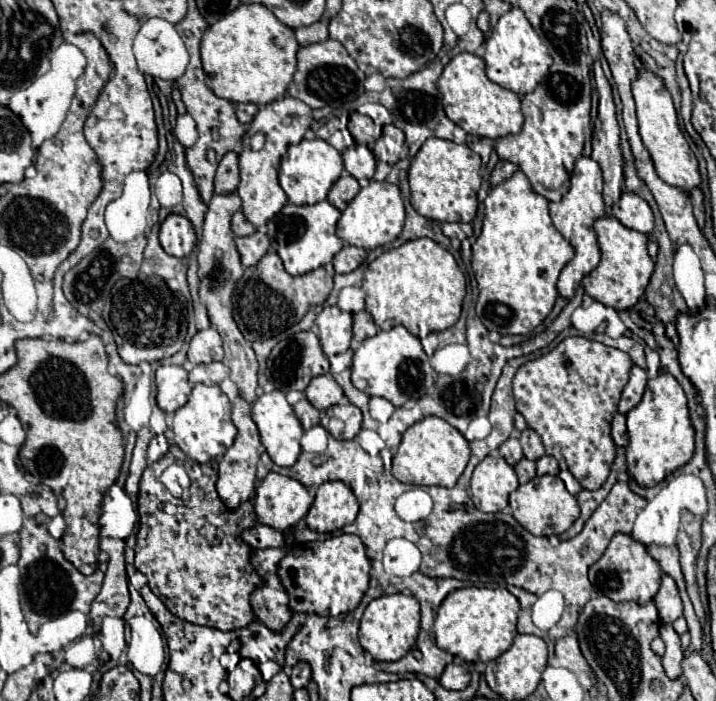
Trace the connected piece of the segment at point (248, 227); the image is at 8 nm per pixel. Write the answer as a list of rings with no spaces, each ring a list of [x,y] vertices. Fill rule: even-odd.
[[[238,211],[238,213],[232,217],[232,231],[234,231],[236,237],[246,237],[246,235],[254,233],[256,227],[254,227],[246,217],[244,217],[242,211]]]

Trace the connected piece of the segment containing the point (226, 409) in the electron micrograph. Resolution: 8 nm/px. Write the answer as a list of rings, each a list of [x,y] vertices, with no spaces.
[[[194,385],[188,401],[174,413],[172,419],[174,429],[174,443],[196,463],[208,463],[220,455],[234,443],[236,427],[232,423],[232,409],[230,399],[218,385]]]

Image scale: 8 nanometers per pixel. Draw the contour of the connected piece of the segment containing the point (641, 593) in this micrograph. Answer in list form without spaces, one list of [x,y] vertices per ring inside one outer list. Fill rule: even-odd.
[[[618,533],[612,537],[604,555],[590,567],[590,583],[600,595],[610,597],[612,601],[634,601],[638,605],[646,605],[654,599],[660,589],[660,565],[648,555],[646,547],[634,541],[630,535]]]

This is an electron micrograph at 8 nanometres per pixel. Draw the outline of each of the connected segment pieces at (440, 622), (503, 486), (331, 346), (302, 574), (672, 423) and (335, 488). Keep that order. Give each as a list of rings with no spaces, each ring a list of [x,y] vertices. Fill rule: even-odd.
[[[468,587],[452,591],[440,605],[434,621],[436,645],[464,661],[494,661],[498,659],[516,637],[518,599],[508,589]]]
[[[488,455],[472,473],[470,497],[478,511],[496,513],[508,505],[508,495],[516,487],[518,479],[514,469],[500,455]]]
[[[324,305],[324,309],[318,313],[316,325],[320,329],[318,337],[320,337],[322,351],[328,357],[344,353],[350,347],[350,341],[352,341],[352,313],[346,313],[342,309],[338,309],[336,305],[332,305],[332,307]]]
[[[344,533],[324,541],[292,545],[278,565],[278,577],[290,597],[290,609],[294,613],[336,617],[358,607],[362,595],[368,589],[370,561],[360,537]]]
[[[658,373],[656,379],[650,379],[642,401],[626,415],[626,419],[628,419],[626,465],[628,465],[628,473],[636,479],[638,485],[654,487],[692,459],[692,455],[694,455],[694,429],[692,429],[690,415],[688,415],[686,395],[684,395],[682,387],[678,385],[678,381],[672,375]]]
[[[342,481],[322,483],[316,491],[316,499],[304,517],[310,531],[332,533],[352,523],[358,515],[358,501],[350,487]]]

